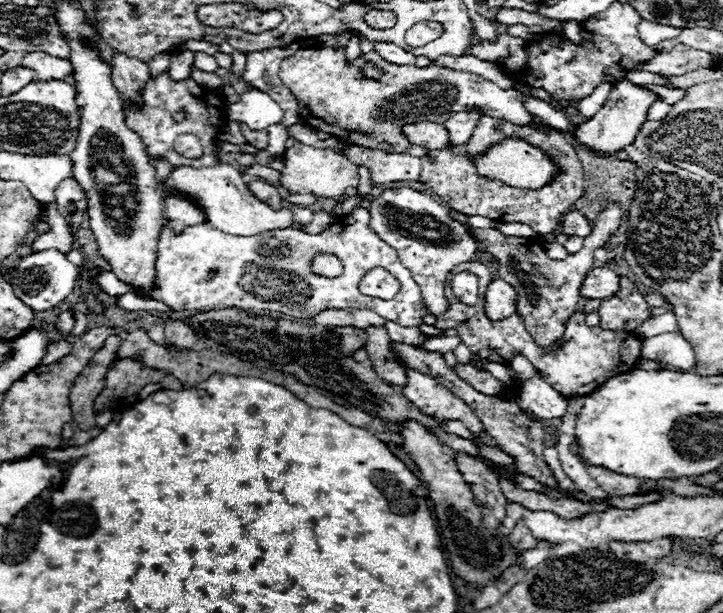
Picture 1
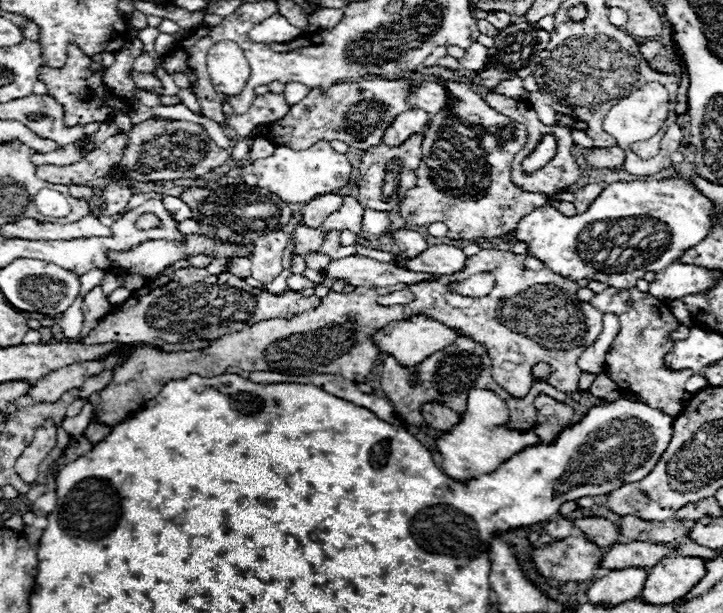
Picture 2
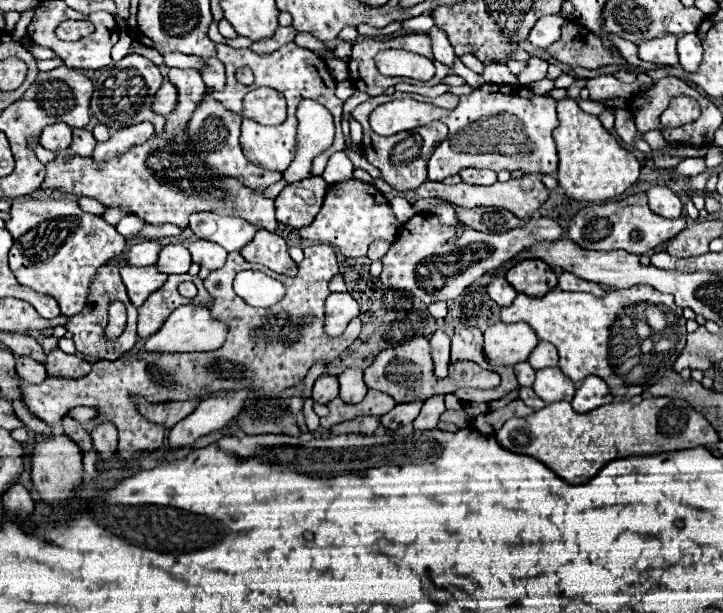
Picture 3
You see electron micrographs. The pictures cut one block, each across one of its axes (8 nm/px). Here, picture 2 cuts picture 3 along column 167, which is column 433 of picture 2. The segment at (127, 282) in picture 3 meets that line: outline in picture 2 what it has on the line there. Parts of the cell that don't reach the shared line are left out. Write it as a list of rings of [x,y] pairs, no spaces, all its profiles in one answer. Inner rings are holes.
[[[348,256],[342,260],[332,260],[326,270],[326,276],[346,280],[352,286],[368,286],[368,288],[386,288],[394,284],[418,284],[424,280],[438,278],[434,274],[412,272],[396,264],[378,262],[364,256]]]

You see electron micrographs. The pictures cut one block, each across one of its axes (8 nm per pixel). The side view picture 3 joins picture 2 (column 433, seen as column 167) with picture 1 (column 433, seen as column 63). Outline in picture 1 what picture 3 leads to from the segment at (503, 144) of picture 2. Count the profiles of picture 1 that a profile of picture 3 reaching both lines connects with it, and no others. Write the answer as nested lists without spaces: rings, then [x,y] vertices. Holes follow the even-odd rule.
[[[482,116],[480,124],[476,126],[476,132],[472,138],[462,144],[454,146],[452,150],[430,150],[422,158],[422,172],[420,172],[420,182],[432,188],[434,194],[438,194],[452,210],[466,214],[466,216],[486,216],[496,222],[522,222],[528,224],[536,234],[550,234],[556,230],[560,224],[560,218],[576,204],[578,198],[582,198],[584,192],[584,170],[582,162],[576,156],[574,146],[568,142],[568,138],[560,130],[536,130],[534,126],[516,126],[506,120],[496,120],[490,116]],[[518,134],[524,136],[528,142],[540,146],[544,152],[552,154],[556,162],[564,168],[564,174],[552,180],[552,184],[540,188],[540,190],[530,190],[530,188],[514,188],[506,186],[504,182],[498,180],[486,180],[480,178],[468,158],[464,158],[466,152],[484,152],[492,142],[500,142],[502,138]]]

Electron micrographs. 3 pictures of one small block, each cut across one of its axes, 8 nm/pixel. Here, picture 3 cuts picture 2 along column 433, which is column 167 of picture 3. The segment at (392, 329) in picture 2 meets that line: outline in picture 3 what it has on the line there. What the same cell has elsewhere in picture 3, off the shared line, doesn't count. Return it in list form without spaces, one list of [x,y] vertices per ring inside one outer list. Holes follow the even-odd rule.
[[[186,304],[186,306],[178,306],[168,320],[164,322],[164,326],[146,338],[144,350],[146,352],[210,352],[216,350],[224,344],[226,340],[226,324],[220,320],[214,320],[210,316],[208,308],[202,306],[194,306],[194,304]]]

